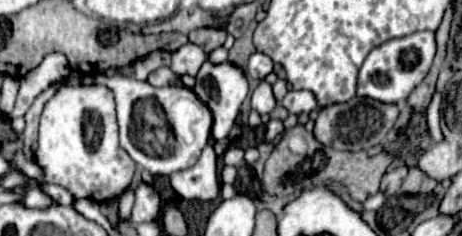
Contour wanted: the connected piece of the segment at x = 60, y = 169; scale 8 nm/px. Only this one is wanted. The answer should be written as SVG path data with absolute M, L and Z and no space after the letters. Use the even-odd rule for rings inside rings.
M61 85L41 113L35 161L43 167L47 183L65 187L75 199L89 197L101 203L121 195L133 179L135 163L117 139L113 93L101 85Z

